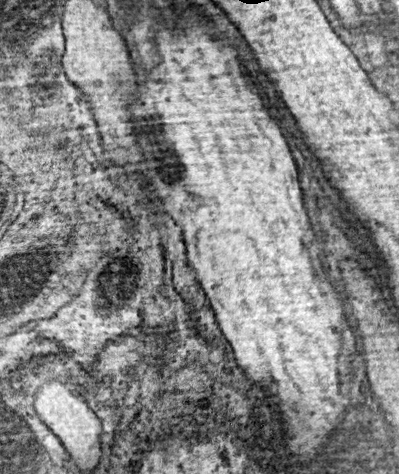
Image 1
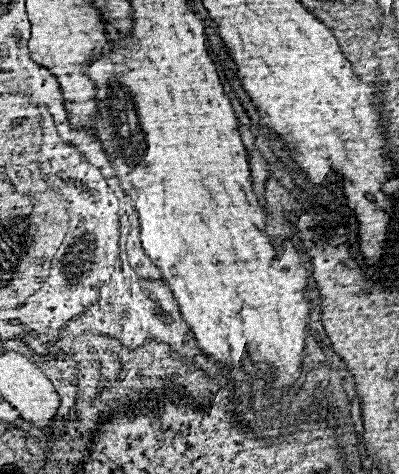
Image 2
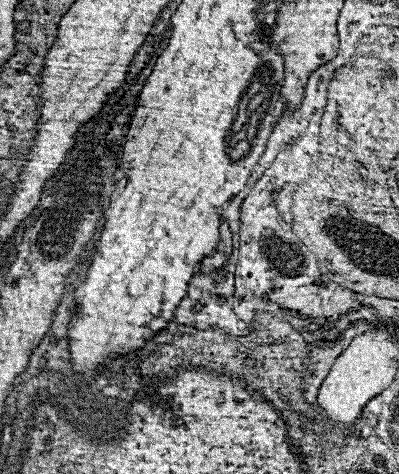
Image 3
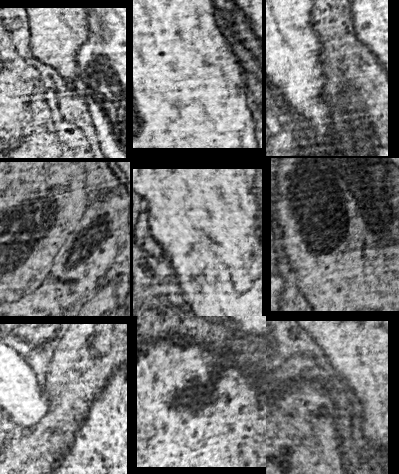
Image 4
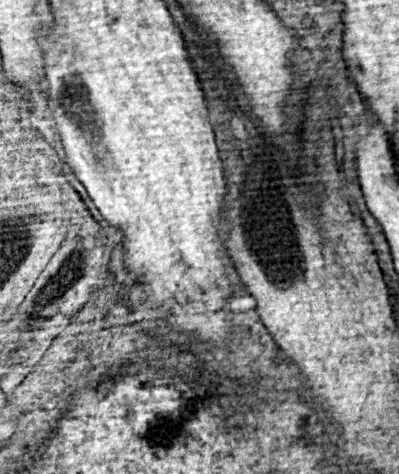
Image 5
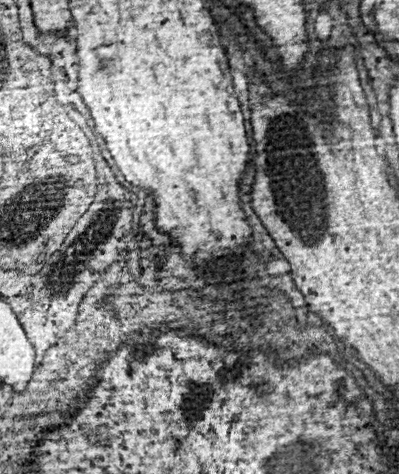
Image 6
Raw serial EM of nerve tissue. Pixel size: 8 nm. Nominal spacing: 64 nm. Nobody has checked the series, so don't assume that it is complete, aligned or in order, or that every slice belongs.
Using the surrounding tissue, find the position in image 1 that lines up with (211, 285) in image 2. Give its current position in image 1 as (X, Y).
(249, 299)

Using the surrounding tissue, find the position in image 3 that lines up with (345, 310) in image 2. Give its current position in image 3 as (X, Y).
(18, 323)

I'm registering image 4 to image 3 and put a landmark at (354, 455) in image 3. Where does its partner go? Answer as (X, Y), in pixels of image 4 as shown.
(16, 462)

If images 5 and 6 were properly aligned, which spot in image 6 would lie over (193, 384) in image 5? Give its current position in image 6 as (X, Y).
(225, 354)

